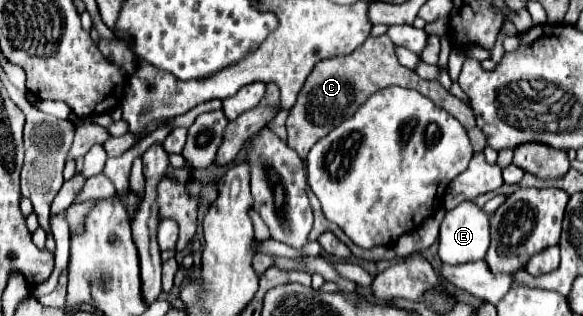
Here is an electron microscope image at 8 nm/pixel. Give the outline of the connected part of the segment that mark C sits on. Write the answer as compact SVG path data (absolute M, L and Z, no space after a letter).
M384 34L384 36L378 36L378 38L370 36L364 44L360 44L348 56L326 58L326 60L320 60L314 66L314 70L310 72L302 90L298 92L298 100L292 106L292 110L288 114L288 120L286 120L288 146L292 150L296 150L298 156L304 160L308 150L320 138L324 138L332 128L336 128L346 118L350 118L366 102L366 98L370 98L374 92L378 92L382 88L388 88L388 86L402 86L402 88L418 90L422 96L430 98L436 106L440 106L442 110L448 110L448 114L452 114L466 130L476 126L472 108L466 106L456 96L452 96L450 92L446 92L440 82L436 82L436 80L426 82L426 80L418 78L416 72L400 66L398 58L396 58L396 52L394 52L394 44Z

